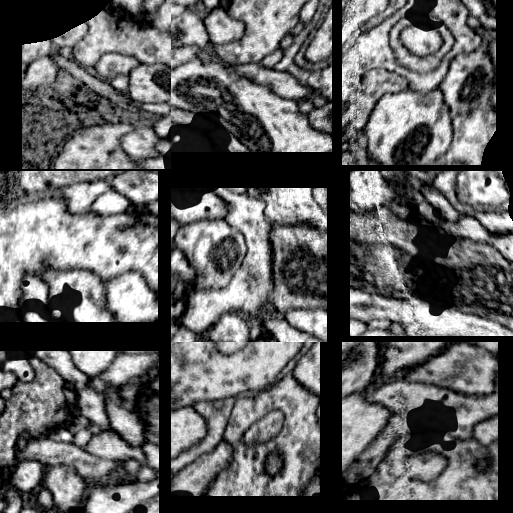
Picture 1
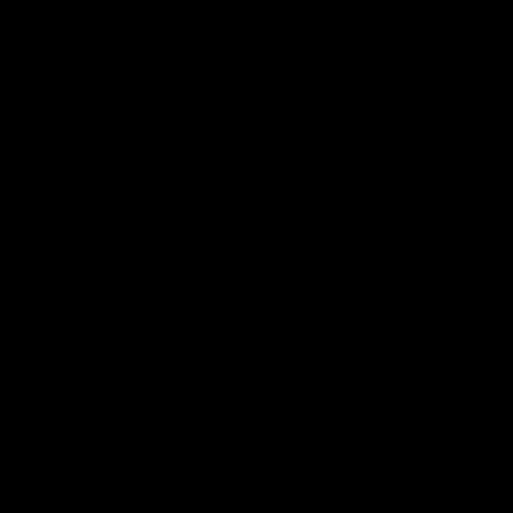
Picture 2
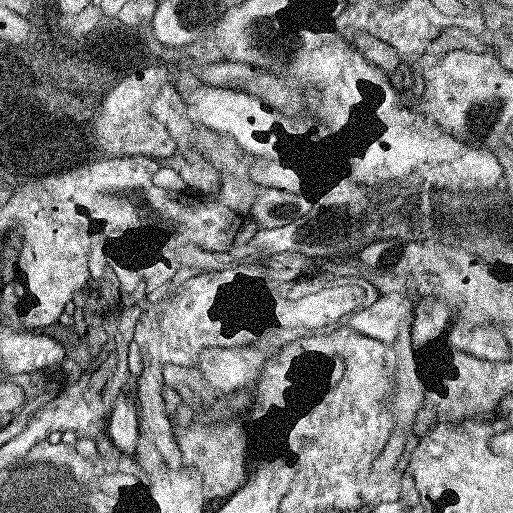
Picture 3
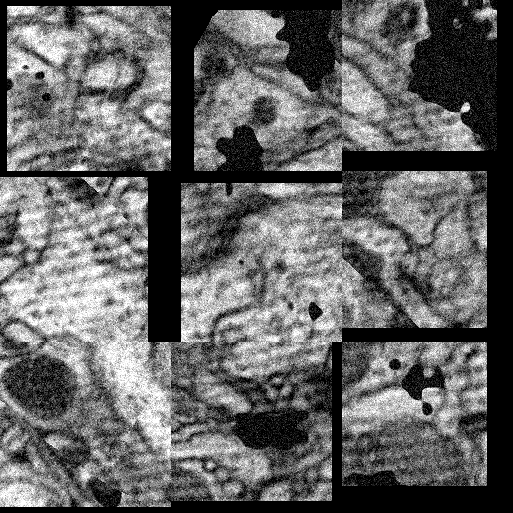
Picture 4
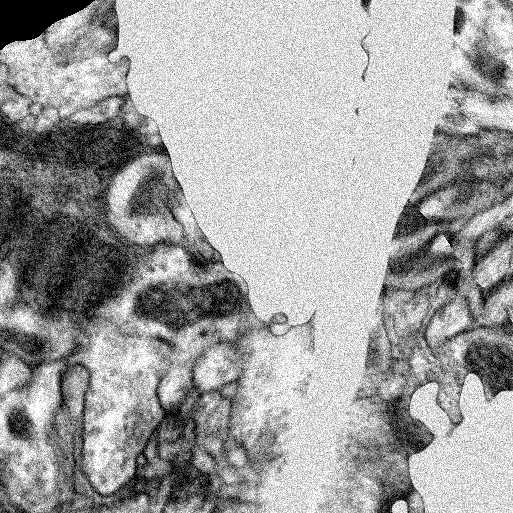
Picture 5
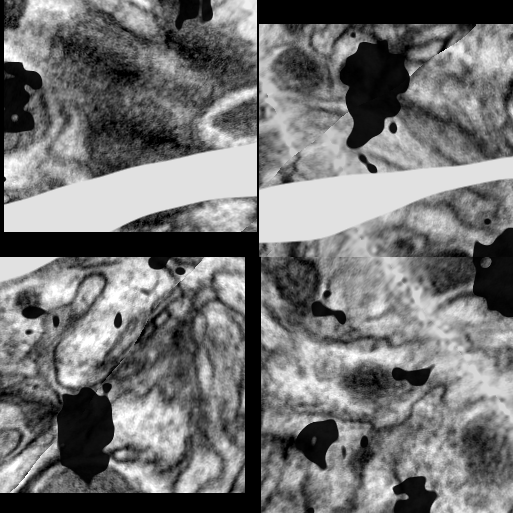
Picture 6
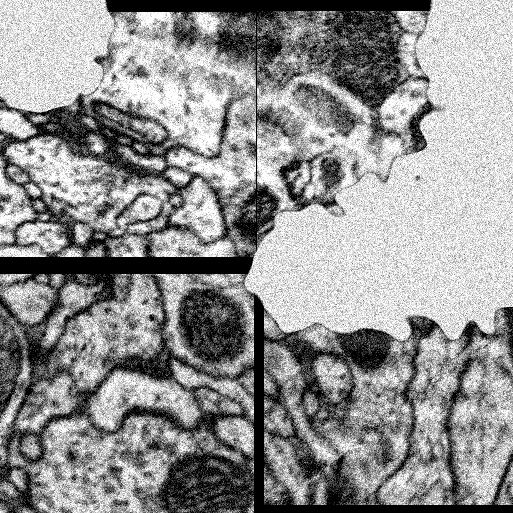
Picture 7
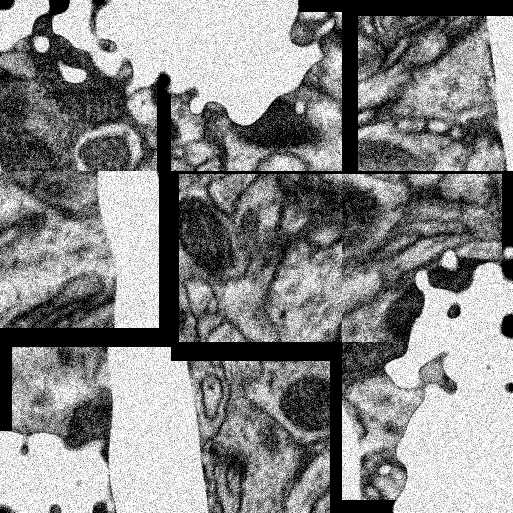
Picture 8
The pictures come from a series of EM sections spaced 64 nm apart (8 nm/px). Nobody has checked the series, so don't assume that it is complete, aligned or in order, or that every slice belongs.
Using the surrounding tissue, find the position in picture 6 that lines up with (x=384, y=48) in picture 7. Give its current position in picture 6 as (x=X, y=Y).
(x=236, y=46)

